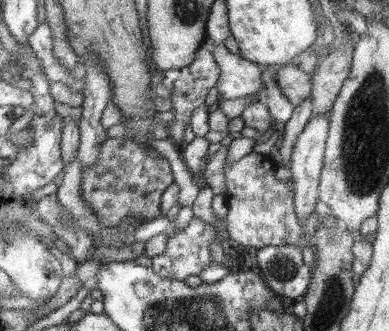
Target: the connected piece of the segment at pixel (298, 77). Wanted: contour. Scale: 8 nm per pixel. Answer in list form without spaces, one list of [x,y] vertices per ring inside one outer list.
[[[288,63],[276,71],[275,79],[280,92],[294,105],[300,105],[313,90],[313,79],[301,67]]]

